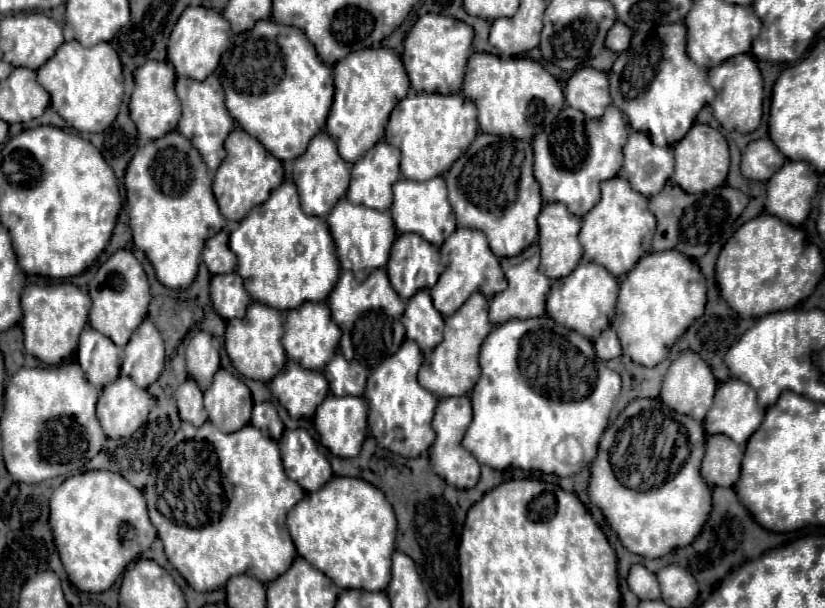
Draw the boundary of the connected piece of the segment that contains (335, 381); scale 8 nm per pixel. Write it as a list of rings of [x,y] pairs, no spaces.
[[[337,353],[323,369],[323,375],[329,381],[329,391],[337,397],[363,395],[367,373],[367,367],[359,365],[357,361],[347,361],[341,353]]]

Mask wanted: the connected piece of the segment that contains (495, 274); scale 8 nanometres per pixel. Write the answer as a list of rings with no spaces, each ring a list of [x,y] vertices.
[[[455,229],[455,233],[451,233],[441,247],[441,265],[445,265],[445,273],[439,277],[435,287],[431,287],[431,299],[435,309],[445,317],[455,313],[459,305],[463,305],[463,301],[475,291],[491,299],[507,287],[499,259],[491,253],[487,237],[477,229]]]

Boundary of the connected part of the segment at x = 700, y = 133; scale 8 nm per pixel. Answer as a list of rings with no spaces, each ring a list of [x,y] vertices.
[[[695,123],[689,129],[689,133],[673,147],[673,153],[675,153],[675,173],[671,181],[677,183],[683,191],[703,193],[725,185],[727,171],[729,171],[729,149],[725,137],[717,129]]]

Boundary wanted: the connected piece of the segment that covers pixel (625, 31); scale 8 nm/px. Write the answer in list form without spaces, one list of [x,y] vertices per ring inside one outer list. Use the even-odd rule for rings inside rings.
[[[617,21],[617,23],[609,29],[605,45],[607,45],[611,51],[621,53],[623,49],[627,49],[627,45],[629,45],[629,41],[631,41],[631,35],[633,35],[633,31],[631,31],[627,25],[623,25],[623,21]]]

